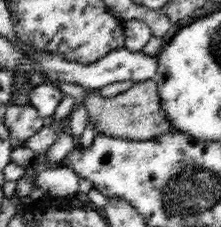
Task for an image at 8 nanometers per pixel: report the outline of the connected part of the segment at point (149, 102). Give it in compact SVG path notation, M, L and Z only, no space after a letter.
M156 78L135 83L127 91L109 98L101 96L100 93L96 93L94 90L86 89L85 92L83 104L88 111L88 121L93 123L96 133L102 132L112 137L144 141L161 136L162 133L174 132L172 122L166 118L166 114L160 106Z

